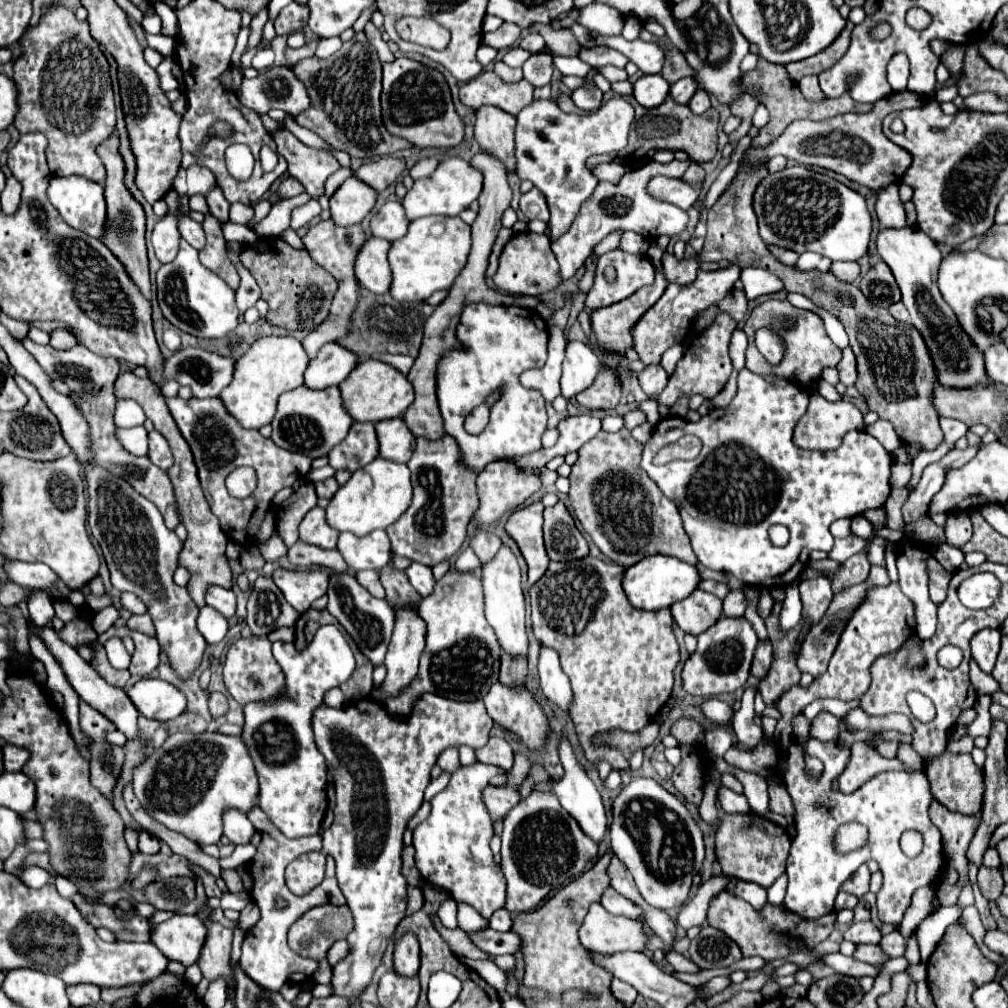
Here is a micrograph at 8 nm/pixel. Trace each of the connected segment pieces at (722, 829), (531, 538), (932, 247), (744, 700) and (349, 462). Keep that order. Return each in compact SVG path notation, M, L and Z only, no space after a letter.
M725 814L715 836L715 854L723 872L745 882L755 882L763 888L769 888L781 874L785 874L789 846L791 838L787 830L757 814Z
M533 502L531 506L517 508L505 524L505 530L519 544L523 558L529 566L529 586L533 586L545 574L549 566L549 556L543 546L541 526L543 526L543 504L541 502Z
M883 228L877 234L877 252L881 260L891 268L901 294L903 304L911 314L911 324L921 332L925 338L929 352L933 356L937 368L937 380L945 386L973 386L973 384L989 384L991 380L985 374L985 364L981 352L971 344L969 336L957 324L953 310L941 298L937 288L937 270L941 264L941 252L925 232L917 228Z
M747 686L741 696L741 708L733 716L733 728L737 734L739 744L747 748L755 748L763 740L763 730L761 726L755 724L755 708L753 708L753 698L757 694L757 686Z
M353 422L347 438L329 452L329 466L355 472L377 456L377 434L373 424Z

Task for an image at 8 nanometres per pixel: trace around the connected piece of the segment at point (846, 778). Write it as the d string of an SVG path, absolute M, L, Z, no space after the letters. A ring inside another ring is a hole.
M855 742L851 746L849 768L845 768L845 772L839 776L839 790L851 794L859 788L859 784L863 784L863 780L871 780L883 770L909 770L909 768L905 768L897 758L887 760L879 756L877 750L867 748L863 742Z

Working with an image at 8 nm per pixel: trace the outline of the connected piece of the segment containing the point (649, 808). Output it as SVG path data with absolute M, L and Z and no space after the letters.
M633 778L631 784L627 784L613 802L613 822L609 826L609 836L611 836L611 850L621 862L627 864L629 872L637 882L641 896L651 906L663 910L677 910L689 900L691 880L693 874L699 872L703 864L705 846L703 846L703 836L699 826L691 818L687 806L677 796L669 794L651 778Z

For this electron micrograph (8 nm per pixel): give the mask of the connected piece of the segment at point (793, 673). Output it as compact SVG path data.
M775 604L773 614L765 620L769 638L773 642L773 648L775 648L775 654L777 654L767 678L759 682L759 692L761 692L767 706L775 706L775 700L785 690L789 690L793 684L799 684L799 678L801 678L801 672L799 672L795 660L791 658L791 650L795 646L793 642L799 636L801 624L797 628L785 632L785 634L781 634L779 632L779 620L777 620L779 610L781 610L781 604Z

